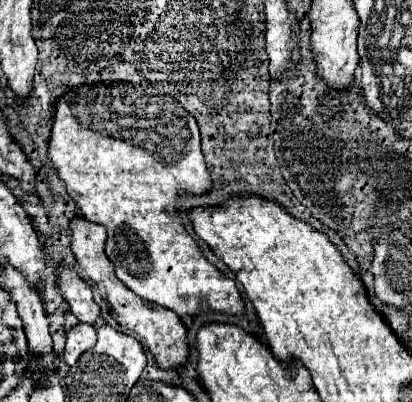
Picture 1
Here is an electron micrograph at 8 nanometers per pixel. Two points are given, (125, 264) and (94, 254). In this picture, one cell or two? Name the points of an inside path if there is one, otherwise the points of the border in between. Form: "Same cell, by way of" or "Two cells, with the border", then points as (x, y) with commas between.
Two cells, with the border (79, 216), (94, 224), (101, 224), (107, 230), (105, 253), (110, 262), (115, 266), (116, 276), (140, 298), (153, 303), (154, 306), (161, 306)

